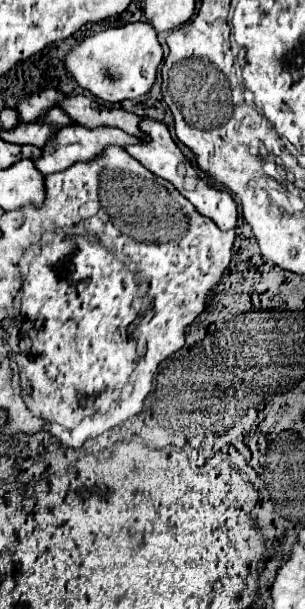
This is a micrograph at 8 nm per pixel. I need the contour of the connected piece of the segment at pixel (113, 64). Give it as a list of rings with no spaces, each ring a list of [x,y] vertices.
[[[134,22],[120,28],[102,30],[86,40],[82,40],[68,56],[68,74],[94,96],[104,102],[122,102],[124,98],[138,98],[156,82],[156,72],[162,62],[162,44],[158,42],[156,30],[148,22]]]

